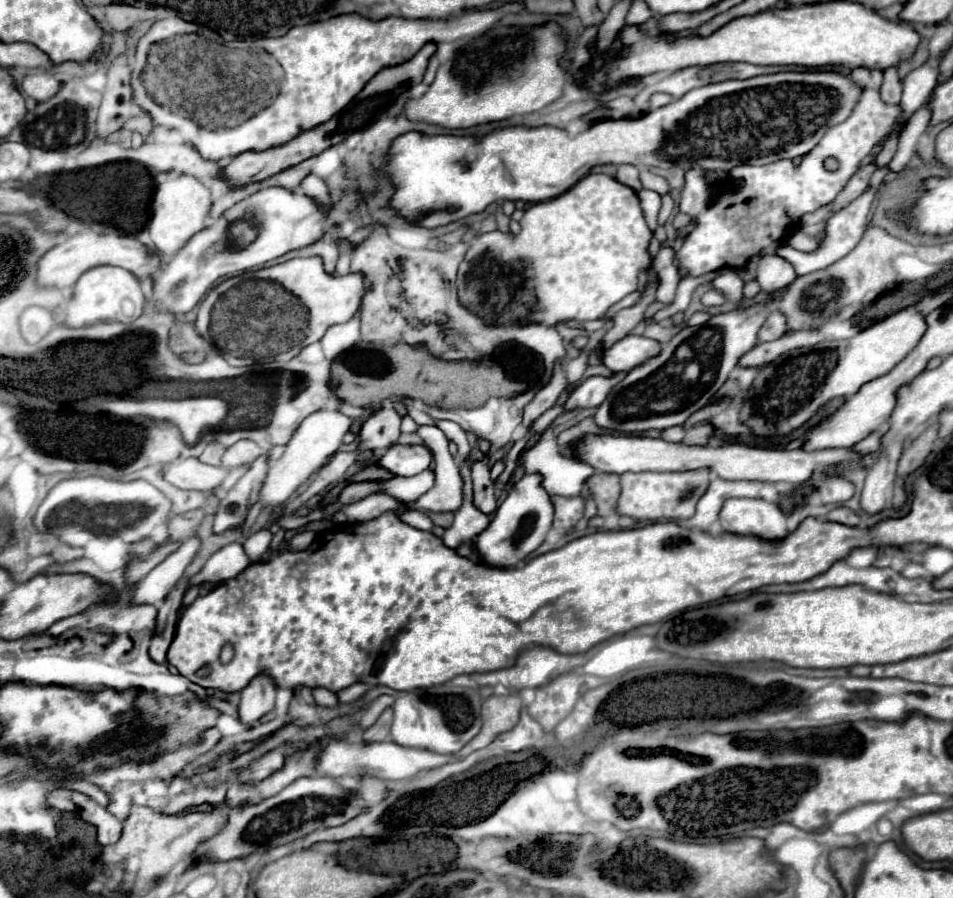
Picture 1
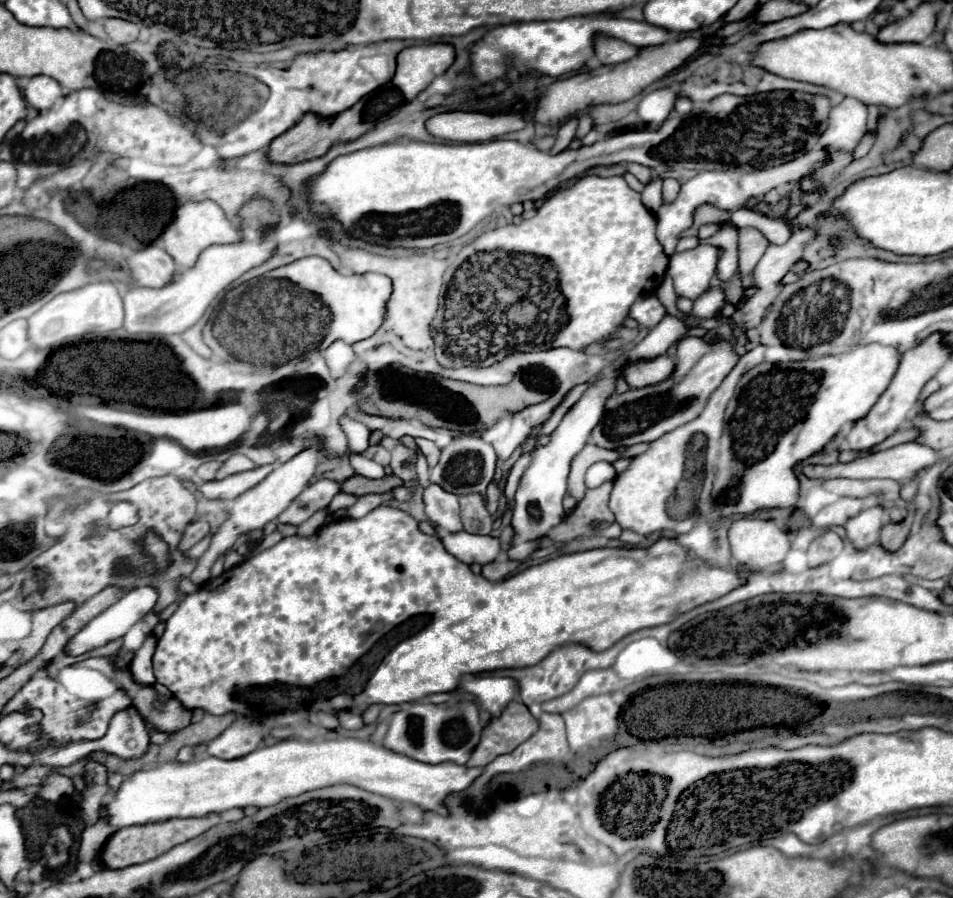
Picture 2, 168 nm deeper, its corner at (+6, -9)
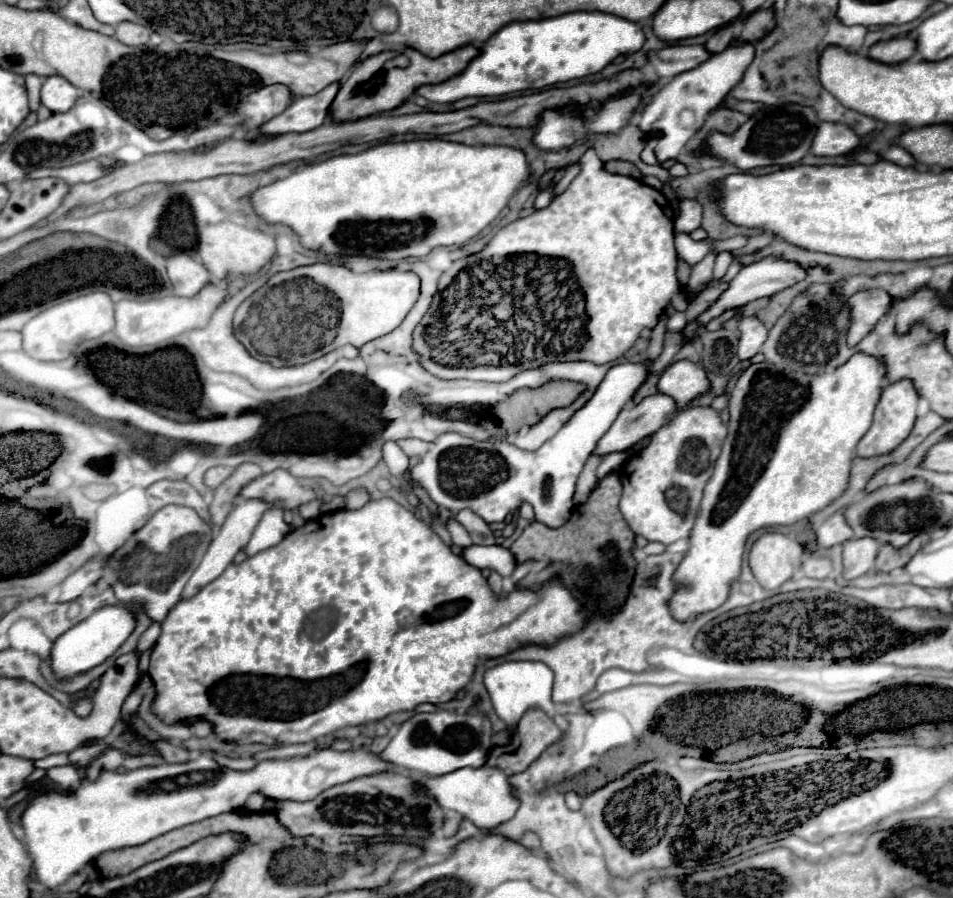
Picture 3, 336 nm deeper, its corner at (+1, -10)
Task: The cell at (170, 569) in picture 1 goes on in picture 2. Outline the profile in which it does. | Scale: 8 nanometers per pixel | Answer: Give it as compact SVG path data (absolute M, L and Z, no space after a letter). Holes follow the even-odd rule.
M138 587L138 589L132 589L128 591L124 597L120 597L114 605L110 605L108 609L104 609L100 615L96 615L92 621L88 621L66 645L66 653L72 655L72 657L78 657L78 655L84 655L88 651L94 651L98 647L104 647L106 643L114 641L114 639L120 639L134 623L138 623L146 613L150 613L150 609L154 607L158 599L158 593L152 589L152 587Z

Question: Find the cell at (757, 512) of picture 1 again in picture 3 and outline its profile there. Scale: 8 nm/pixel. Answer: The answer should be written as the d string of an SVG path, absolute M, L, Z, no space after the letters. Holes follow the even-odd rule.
M765 532L749 550L749 568L763 588L775 590L791 578L799 558L801 544L797 540L781 532Z

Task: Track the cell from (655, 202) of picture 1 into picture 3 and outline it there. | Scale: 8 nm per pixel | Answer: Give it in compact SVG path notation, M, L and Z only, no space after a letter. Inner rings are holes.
M739 44L739 46L729 46L727 50L713 54L707 62L703 62L701 66L689 70L689 72L681 72L677 74L669 84L665 84L641 110L641 114L637 116L637 124L643 132L657 132L657 136L649 136L647 142L655 142L655 156L657 162L663 164L669 158L675 158L685 142L703 126L707 114L717 108L721 104L723 98L727 98L729 90L737 86L737 82L741 80L745 68L751 64L755 54L753 44Z

